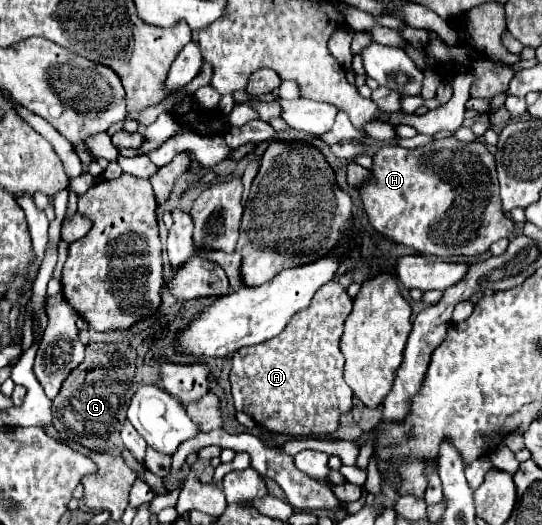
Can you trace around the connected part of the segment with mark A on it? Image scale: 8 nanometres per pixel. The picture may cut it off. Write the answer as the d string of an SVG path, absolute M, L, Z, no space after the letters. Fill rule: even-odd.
M328 281L314 295L310 309L296 313L278 337L236 351L230 371L236 411L250 415L260 427L278 435L310 437L334 433L340 417L352 407L350 387L342 379L344 357L338 347L350 311L352 297L340 283ZM240 353L252 355L240 363ZM298 353L306 353L306 359Z

